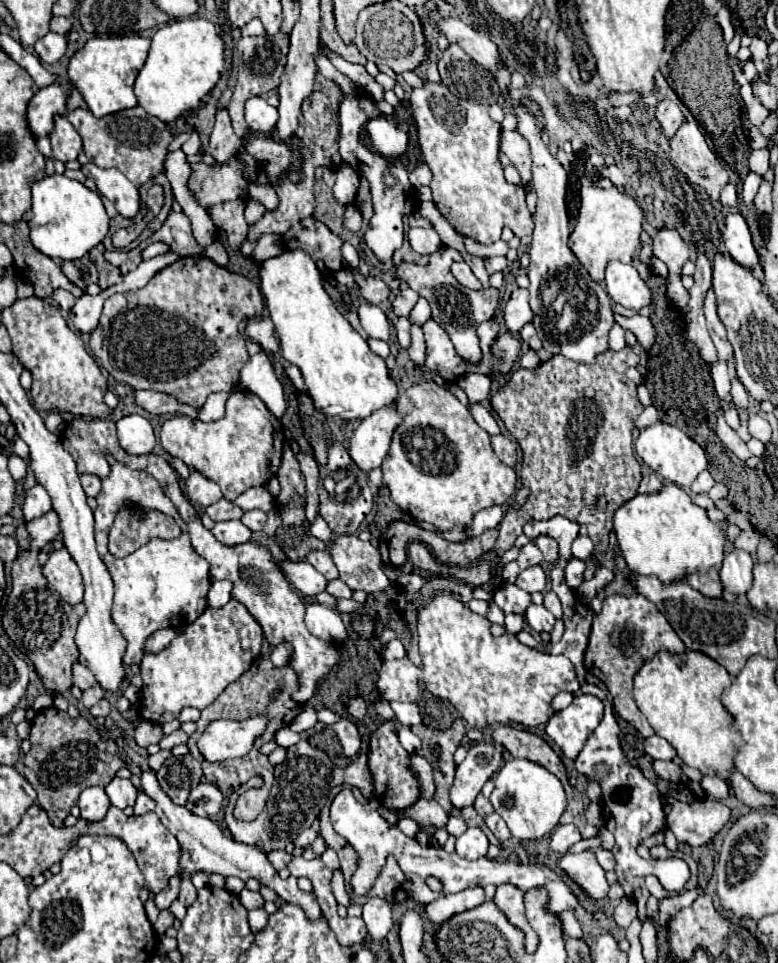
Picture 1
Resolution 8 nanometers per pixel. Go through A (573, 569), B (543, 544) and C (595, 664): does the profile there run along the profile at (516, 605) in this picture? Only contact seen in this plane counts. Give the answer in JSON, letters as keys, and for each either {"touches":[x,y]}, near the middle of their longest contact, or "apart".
{"A":"apart","B":"apart","C":"apart"}

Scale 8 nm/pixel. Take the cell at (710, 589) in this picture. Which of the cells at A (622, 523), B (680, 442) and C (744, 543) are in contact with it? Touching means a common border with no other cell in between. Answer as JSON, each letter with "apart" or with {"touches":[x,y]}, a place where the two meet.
{"A":{"touches":[701,573]},"B":"apart","C":"apart"}

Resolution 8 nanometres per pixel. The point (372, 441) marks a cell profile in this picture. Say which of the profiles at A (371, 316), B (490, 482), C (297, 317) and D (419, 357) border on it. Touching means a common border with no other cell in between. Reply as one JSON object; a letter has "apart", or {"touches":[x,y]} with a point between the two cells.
{"A":"apart","B":{"touches":[394,432]},"C":{"touches":[373,411]},"D":"apart"}

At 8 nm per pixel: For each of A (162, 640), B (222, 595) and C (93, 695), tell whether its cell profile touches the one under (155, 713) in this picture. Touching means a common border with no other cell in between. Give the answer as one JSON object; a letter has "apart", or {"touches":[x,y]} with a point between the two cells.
{"A":{"touches":[165,647]},"B":{"touches":[222,606]},"C":"apart"}

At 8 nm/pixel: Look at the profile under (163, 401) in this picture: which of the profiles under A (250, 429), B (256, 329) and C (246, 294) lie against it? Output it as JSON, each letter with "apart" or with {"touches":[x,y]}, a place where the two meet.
{"A":{"touches":[188,416]},"B":"apart","C":{"touches":[168,395]}}

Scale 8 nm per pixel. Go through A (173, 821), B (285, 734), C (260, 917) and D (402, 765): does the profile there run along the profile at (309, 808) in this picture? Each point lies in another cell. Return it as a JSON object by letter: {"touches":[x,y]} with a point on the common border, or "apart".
{"A":{"touches":[250,843]},"B":{"touches":[295,743]},"C":"apart","D":{"touches":[371,774]}}

